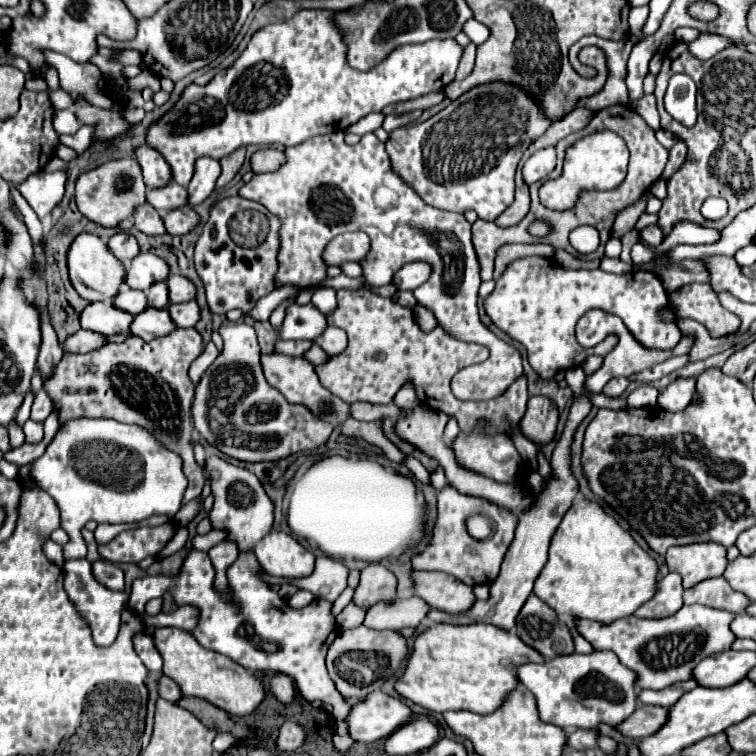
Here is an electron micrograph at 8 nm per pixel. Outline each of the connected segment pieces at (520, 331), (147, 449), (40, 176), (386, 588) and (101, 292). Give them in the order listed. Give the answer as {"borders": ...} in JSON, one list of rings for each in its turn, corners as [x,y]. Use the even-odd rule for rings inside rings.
{"borders":[[[[540,256],[512,262],[496,282],[496,290],[484,300],[492,322],[526,346],[530,366],[544,380],[552,380],[558,370],[580,366],[592,354],[602,354],[602,344],[582,348],[574,336],[576,322],[588,308],[602,308],[622,318],[630,334],[646,348],[674,350],[682,334],[676,322],[664,322],[662,318],[662,310],[668,308],[668,304],[668,294],[654,272],[632,270],[616,276],[602,270],[568,270]]],[[[78,418],[68,422],[58,430],[44,456],[32,462],[32,476],[42,490],[52,494],[60,508],[60,528],[66,530],[69,536],[68,543],[63,547],[65,561],[86,557],[87,547],[82,529],[88,520],[108,524],[134,524],[156,514],[174,516],[174,512],[182,506],[182,496],[186,490],[186,476],[180,468],[180,456],[168,452],[162,444],[156,444],[156,440],[152,440],[150,432],[144,432],[144,428],[122,424],[110,418]]],[[[36,172],[36,176],[30,176],[24,184],[18,184],[18,190],[26,198],[32,190],[32,198],[28,196],[28,202],[34,202],[36,214],[40,220],[48,220],[52,216],[52,210],[62,202],[64,196],[64,184],[67,181],[66,172]],[[28,186],[28,192],[26,192]]],[[[370,564],[360,572],[360,582],[354,590],[352,602],[370,608],[380,600],[394,600],[396,598],[396,576],[384,568],[382,564]]],[[[86,232],[72,242],[68,252],[68,270],[76,292],[88,302],[112,302],[126,280],[126,266],[116,256],[112,256],[108,246],[98,236]]]]}

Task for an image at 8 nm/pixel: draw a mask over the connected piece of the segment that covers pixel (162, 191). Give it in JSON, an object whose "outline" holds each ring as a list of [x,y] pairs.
{"outline":[[[170,182],[168,186],[164,188],[158,188],[158,190],[150,190],[148,192],[148,202],[160,210],[162,214],[168,214],[176,208],[182,208],[182,206],[188,206],[188,190],[176,182]]]}

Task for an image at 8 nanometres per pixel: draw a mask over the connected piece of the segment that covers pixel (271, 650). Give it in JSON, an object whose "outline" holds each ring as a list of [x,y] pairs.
{"outline":[[[192,548],[178,576],[160,574],[160,576],[146,576],[135,580],[127,606],[136,611],[143,609],[148,600],[160,598],[168,590],[174,594],[174,602],[178,606],[182,604],[198,606],[200,622],[196,630],[192,630],[192,634],[204,648],[220,652],[252,672],[266,672],[266,668],[274,668],[272,672],[282,672],[292,676],[296,680],[300,694],[308,702],[320,700],[332,704],[336,732],[338,726],[346,724],[352,704],[348,704],[344,696],[336,692],[336,684],[326,672],[326,650],[338,634],[336,618],[332,616],[332,602],[314,600],[304,608],[292,608],[284,598],[278,596],[276,590],[270,588],[268,582],[262,580],[260,570],[262,566],[256,560],[254,550],[240,552],[238,560],[228,568],[230,592],[228,596],[224,596],[214,588],[214,566],[208,554]]]}

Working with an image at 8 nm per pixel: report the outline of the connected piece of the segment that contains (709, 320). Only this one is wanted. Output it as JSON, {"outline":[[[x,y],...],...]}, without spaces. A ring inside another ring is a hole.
{"outline":[[[688,284],[670,294],[674,314],[704,324],[713,338],[736,333],[740,318],[722,308],[710,284]]]}

